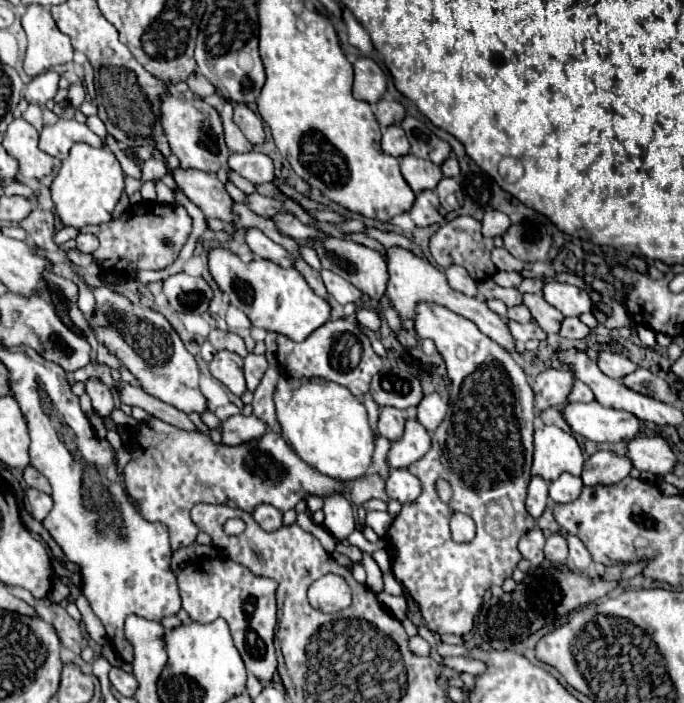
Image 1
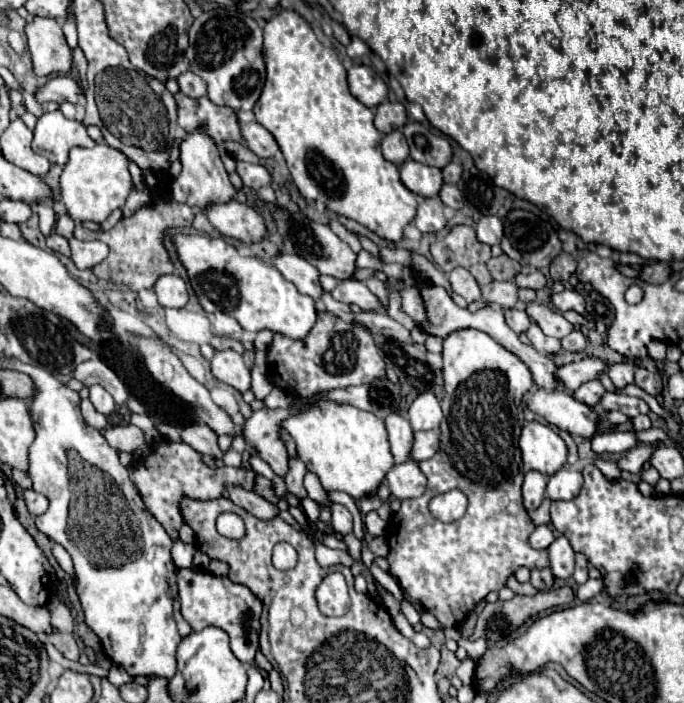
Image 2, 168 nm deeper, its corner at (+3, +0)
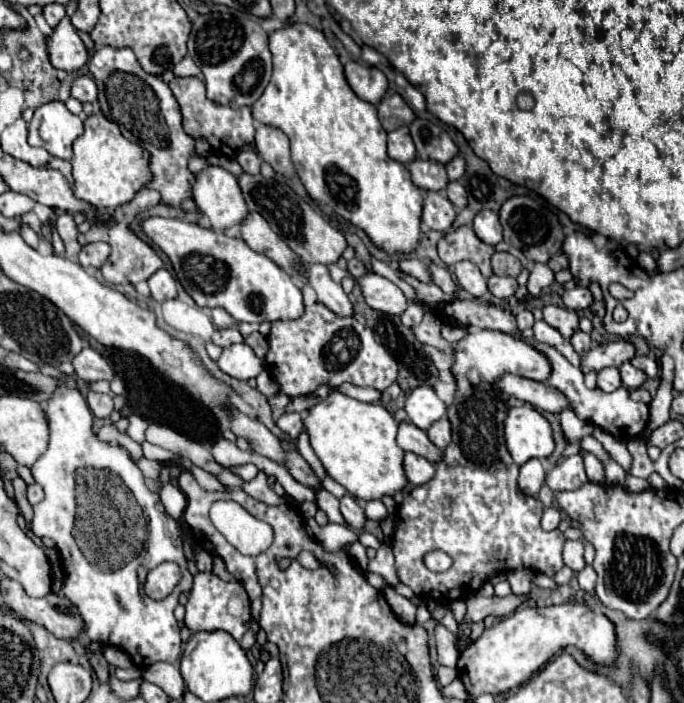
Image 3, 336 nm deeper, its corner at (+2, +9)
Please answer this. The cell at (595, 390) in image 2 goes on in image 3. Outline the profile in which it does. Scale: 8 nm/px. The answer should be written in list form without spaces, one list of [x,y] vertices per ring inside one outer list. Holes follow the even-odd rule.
[[[606,367],[598,373],[598,387],[602,391],[614,391],[618,387],[622,387],[622,379],[620,379],[620,373],[618,373],[618,367]]]

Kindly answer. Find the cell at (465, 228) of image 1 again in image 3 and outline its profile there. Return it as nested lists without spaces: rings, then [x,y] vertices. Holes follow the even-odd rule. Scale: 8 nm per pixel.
[[[458,227],[454,231],[448,231],[438,243],[438,253],[446,265],[468,259],[480,267],[484,277],[492,275],[490,257],[494,255],[494,247],[482,243],[472,227]]]

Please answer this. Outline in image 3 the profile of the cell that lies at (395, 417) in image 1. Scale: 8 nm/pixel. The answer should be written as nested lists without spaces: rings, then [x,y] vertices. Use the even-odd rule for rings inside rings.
[[[400,423],[398,427],[398,445],[404,449],[404,451],[412,451],[420,457],[426,457],[428,461],[432,463],[438,463],[442,461],[442,453],[426,435],[426,431],[418,429],[416,425],[412,423]]]

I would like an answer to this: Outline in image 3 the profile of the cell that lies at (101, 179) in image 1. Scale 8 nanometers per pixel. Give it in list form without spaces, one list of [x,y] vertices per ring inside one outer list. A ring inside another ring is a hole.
[[[98,109],[84,119],[84,133],[74,141],[72,175],[74,193],[78,199],[92,203],[98,209],[116,209],[130,203],[134,195],[150,181],[150,153],[140,145],[128,141],[116,121],[104,117]]]

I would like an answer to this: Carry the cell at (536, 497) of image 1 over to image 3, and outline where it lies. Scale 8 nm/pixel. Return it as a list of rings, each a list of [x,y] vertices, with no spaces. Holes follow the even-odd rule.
[[[530,459],[520,467],[520,477],[518,477],[518,487],[522,489],[524,495],[536,497],[540,487],[544,485],[544,465],[540,463],[540,459]]]

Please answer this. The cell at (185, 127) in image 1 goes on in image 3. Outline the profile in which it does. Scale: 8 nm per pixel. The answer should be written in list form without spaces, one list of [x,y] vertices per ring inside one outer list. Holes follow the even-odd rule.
[[[206,167],[196,175],[192,189],[198,209],[210,219],[214,231],[240,225],[248,217],[238,179],[222,167]]]

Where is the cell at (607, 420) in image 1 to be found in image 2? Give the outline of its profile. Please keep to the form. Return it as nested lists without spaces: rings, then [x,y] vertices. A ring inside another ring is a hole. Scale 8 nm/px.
[[[539,388],[527,406],[549,424],[569,432],[573,438],[593,438],[601,422],[601,414],[595,408],[575,400],[565,390]]]

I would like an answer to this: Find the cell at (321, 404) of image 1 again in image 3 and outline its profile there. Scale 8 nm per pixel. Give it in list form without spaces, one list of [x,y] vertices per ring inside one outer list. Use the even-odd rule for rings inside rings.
[[[332,391],[324,401],[320,401],[316,407],[312,407],[306,417],[304,417],[304,427],[308,429],[310,435],[310,445],[318,459],[322,461],[326,473],[336,479],[352,497],[372,501],[372,499],[382,499],[382,497],[394,497],[400,493],[406,485],[406,473],[404,473],[404,451],[396,443],[396,431],[398,423],[396,419],[380,405],[380,403],[362,403],[356,401],[340,391]]]

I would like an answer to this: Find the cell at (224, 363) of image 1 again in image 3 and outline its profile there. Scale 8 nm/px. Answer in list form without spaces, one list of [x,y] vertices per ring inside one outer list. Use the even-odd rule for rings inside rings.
[[[246,343],[226,347],[216,363],[230,377],[244,379],[244,381],[258,377],[264,371],[262,359],[258,359],[256,353],[252,351],[252,347],[248,347]]]

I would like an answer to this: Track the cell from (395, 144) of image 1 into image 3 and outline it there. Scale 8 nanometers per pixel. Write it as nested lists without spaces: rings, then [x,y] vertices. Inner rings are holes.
[[[406,125],[388,133],[388,155],[390,155],[390,159],[394,159],[402,165],[408,165],[410,161],[416,159],[416,149],[414,149],[414,143],[412,143],[412,137],[410,137]]]

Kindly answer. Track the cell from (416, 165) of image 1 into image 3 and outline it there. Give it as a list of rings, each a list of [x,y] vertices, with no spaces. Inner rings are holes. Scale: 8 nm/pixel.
[[[414,159],[408,165],[408,171],[412,175],[414,185],[420,187],[420,189],[426,189],[426,191],[442,191],[448,185],[446,169],[444,169],[442,163]]]

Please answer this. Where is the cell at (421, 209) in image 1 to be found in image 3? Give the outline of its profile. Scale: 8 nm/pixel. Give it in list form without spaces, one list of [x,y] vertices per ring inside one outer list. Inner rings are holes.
[[[428,191],[424,199],[422,223],[432,231],[448,231],[456,219],[456,209],[446,191]]]

